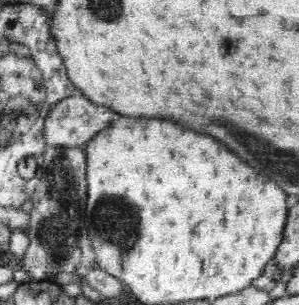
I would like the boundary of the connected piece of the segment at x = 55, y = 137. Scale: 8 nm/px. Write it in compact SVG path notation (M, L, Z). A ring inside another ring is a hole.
M80 93L62 98L52 105L44 122L44 137L46 146L77 146L84 147L95 135L111 123L113 111L105 106L93 103Z

